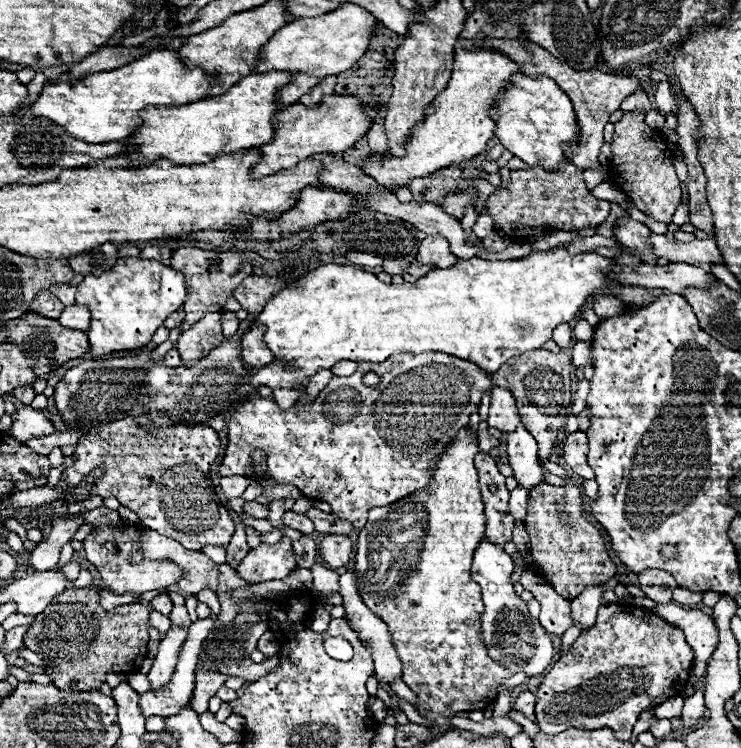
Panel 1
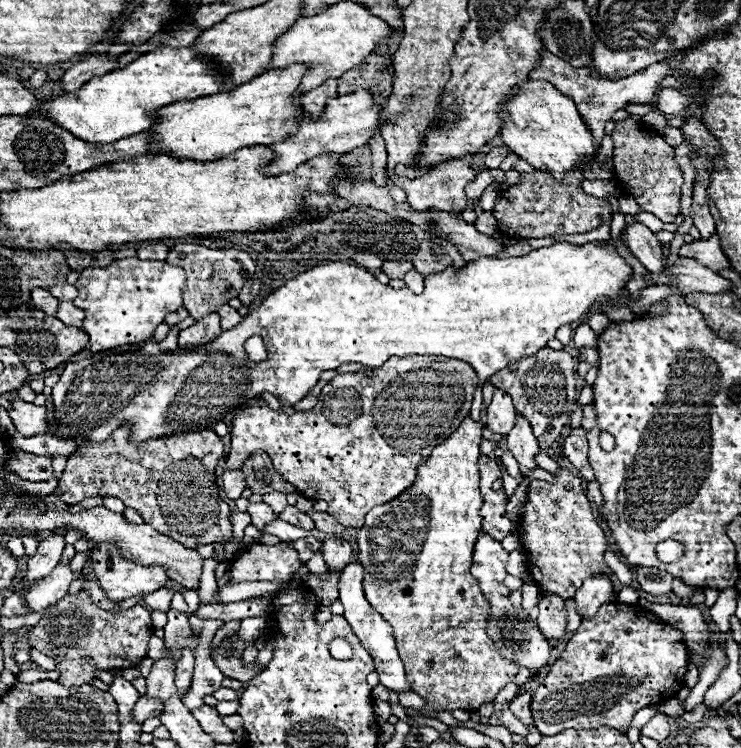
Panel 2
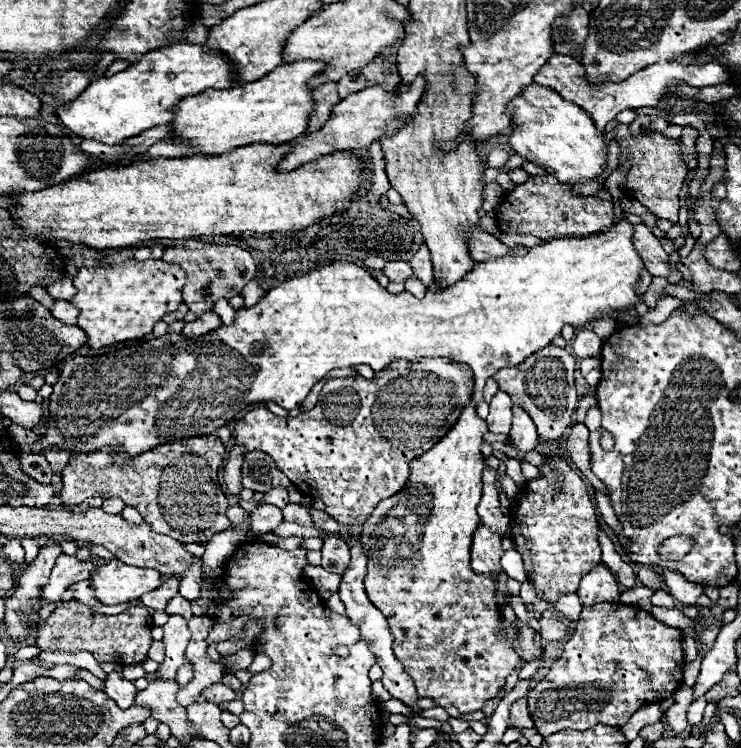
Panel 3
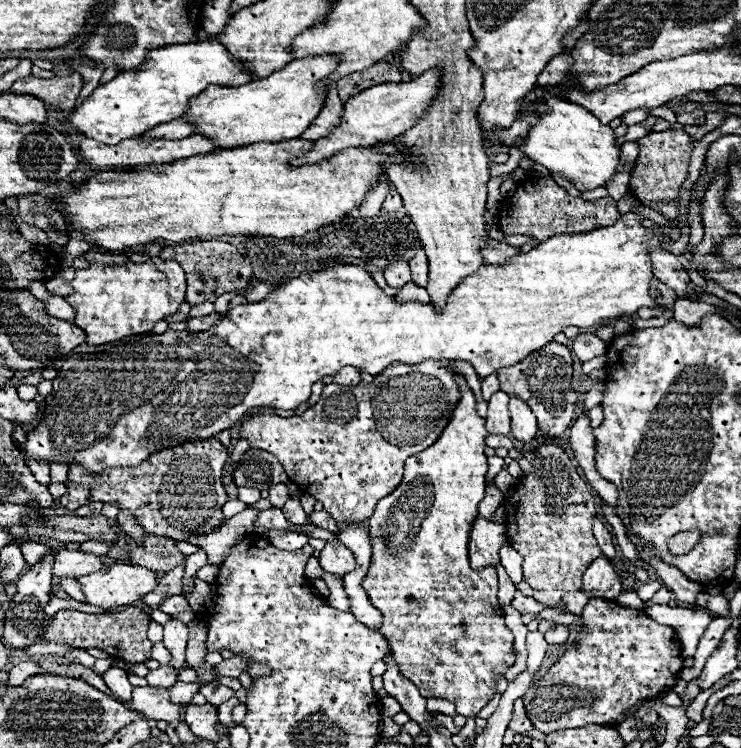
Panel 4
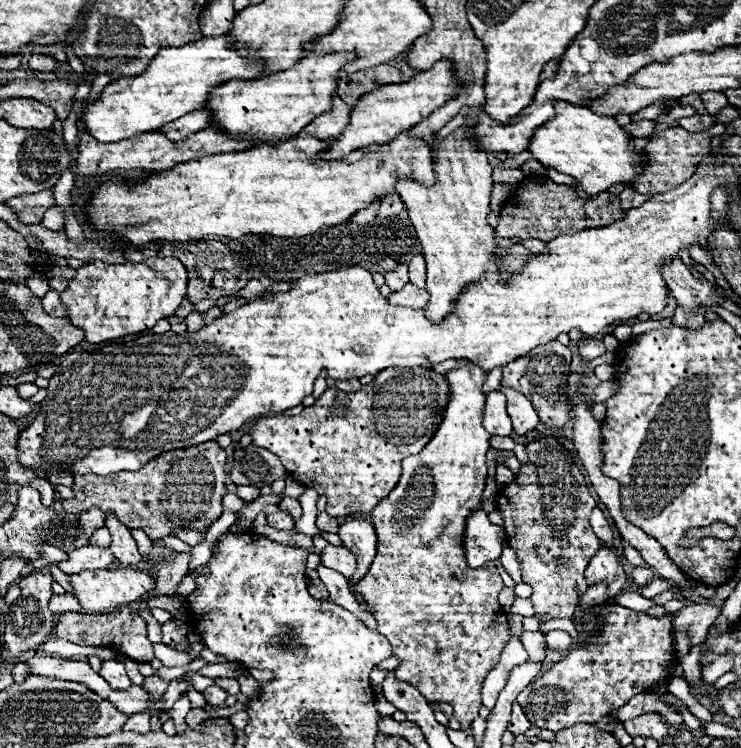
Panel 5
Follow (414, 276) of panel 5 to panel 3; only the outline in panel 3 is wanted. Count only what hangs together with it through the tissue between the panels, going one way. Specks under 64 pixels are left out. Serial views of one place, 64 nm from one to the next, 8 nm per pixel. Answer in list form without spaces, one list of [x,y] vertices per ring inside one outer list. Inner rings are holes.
[[[422,246],[414,258],[410,260],[412,264],[412,270],[414,270],[414,276],[424,284],[424,286],[430,286],[432,284],[432,262],[430,262],[430,252],[426,246]]]

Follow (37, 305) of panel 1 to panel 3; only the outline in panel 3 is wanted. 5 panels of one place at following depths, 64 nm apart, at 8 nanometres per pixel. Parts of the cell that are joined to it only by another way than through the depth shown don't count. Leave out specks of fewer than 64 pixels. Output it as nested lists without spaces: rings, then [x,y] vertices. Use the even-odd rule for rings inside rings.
[[[32,286],[32,288],[28,290],[28,294],[30,294],[34,300],[38,300],[40,304],[44,304],[48,310],[52,308],[52,296],[50,296],[42,286]]]

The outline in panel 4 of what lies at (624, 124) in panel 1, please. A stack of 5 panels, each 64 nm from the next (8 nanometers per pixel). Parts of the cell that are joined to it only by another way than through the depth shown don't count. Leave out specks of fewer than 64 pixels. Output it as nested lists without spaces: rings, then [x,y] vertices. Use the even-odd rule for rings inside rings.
[[[664,130],[664,132],[650,132],[638,142],[640,142],[640,154],[634,170],[630,172],[630,192],[638,196],[644,206],[658,208],[664,216],[674,218],[676,206],[672,204],[672,198],[678,194],[680,186],[688,178],[690,154],[696,140],[690,138],[684,130]]]

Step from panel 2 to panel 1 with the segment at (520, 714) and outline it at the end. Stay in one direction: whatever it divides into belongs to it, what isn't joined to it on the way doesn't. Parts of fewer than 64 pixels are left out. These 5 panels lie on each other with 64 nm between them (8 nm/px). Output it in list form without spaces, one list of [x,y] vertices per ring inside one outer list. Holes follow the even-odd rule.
[[[524,690],[524,692],[520,692],[520,696],[516,698],[516,702],[514,702],[512,708],[518,710],[518,712],[522,712],[528,720],[534,720],[534,704],[536,704],[534,694],[528,692],[528,690]]]

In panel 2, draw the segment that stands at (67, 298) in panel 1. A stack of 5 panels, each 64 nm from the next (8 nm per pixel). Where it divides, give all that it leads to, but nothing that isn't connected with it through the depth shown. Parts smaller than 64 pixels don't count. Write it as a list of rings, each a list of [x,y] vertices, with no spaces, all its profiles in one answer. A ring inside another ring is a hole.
[[[64,282],[64,284],[58,284],[58,286],[54,286],[52,290],[48,290],[52,296],[56,296],[58,300],[74,300],[76,298],[76,288],[72,286],[72,284],[68,284],[68,282]]]

